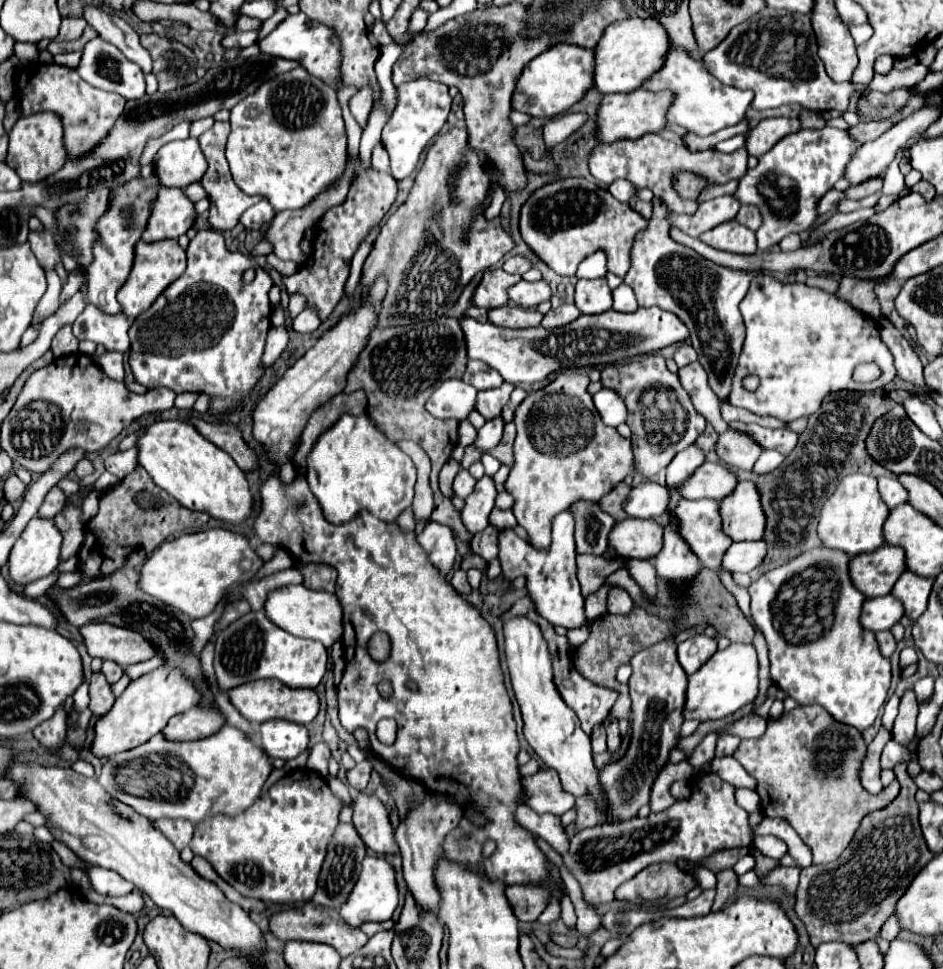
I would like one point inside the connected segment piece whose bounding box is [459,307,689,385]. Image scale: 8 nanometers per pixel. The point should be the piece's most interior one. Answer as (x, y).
(520, 356)

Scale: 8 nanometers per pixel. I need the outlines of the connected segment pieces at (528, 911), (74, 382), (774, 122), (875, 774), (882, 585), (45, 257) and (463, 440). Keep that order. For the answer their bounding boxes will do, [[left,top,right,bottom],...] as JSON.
[[505,887,549,921],[1,353,175,473],[745,117,801,157],[861,727,891,793],[849,545,905,599],[29,231,61,269],[459,419,477,447]]

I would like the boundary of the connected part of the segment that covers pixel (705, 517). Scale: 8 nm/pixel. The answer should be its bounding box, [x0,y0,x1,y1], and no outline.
[677,499,759,631]

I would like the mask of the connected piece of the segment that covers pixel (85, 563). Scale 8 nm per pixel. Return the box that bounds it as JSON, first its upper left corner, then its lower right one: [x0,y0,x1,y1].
[79,467,207,585]

